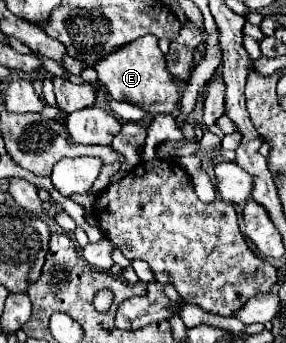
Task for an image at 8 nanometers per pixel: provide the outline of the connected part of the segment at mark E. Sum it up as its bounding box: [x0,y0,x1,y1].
[95,36,179,118]

